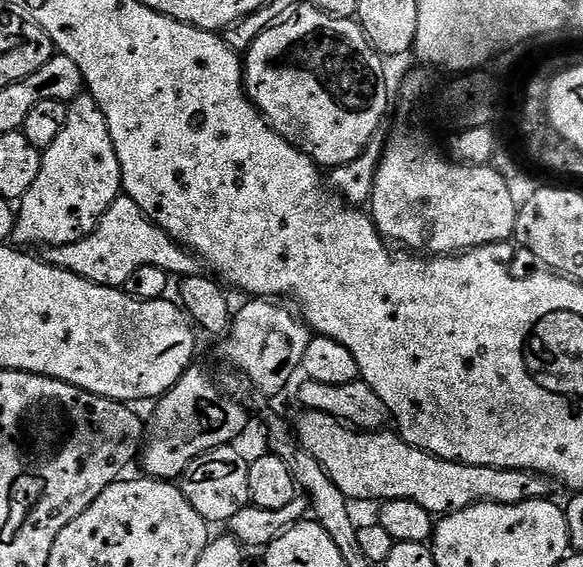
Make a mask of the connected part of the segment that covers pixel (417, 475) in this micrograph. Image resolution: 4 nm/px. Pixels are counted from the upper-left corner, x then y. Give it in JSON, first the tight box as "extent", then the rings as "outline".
{"extent":[296,409,556,516],"outline":[[[303,409],[301,413],[296,421],[299,446],[320,460],[332,484],[336,484],[348,500],[412,500],[428,513],[441,516],[460,512],[478,502],[524,504],[533,498],[549,499],[553,495],[550,493],[556,489],[555,483],[544,474],[449,462],[408,444],[397,432],[389,434],[386,428],[363,432],[347,426],[345,422],[337,422],[324,412]]]}

